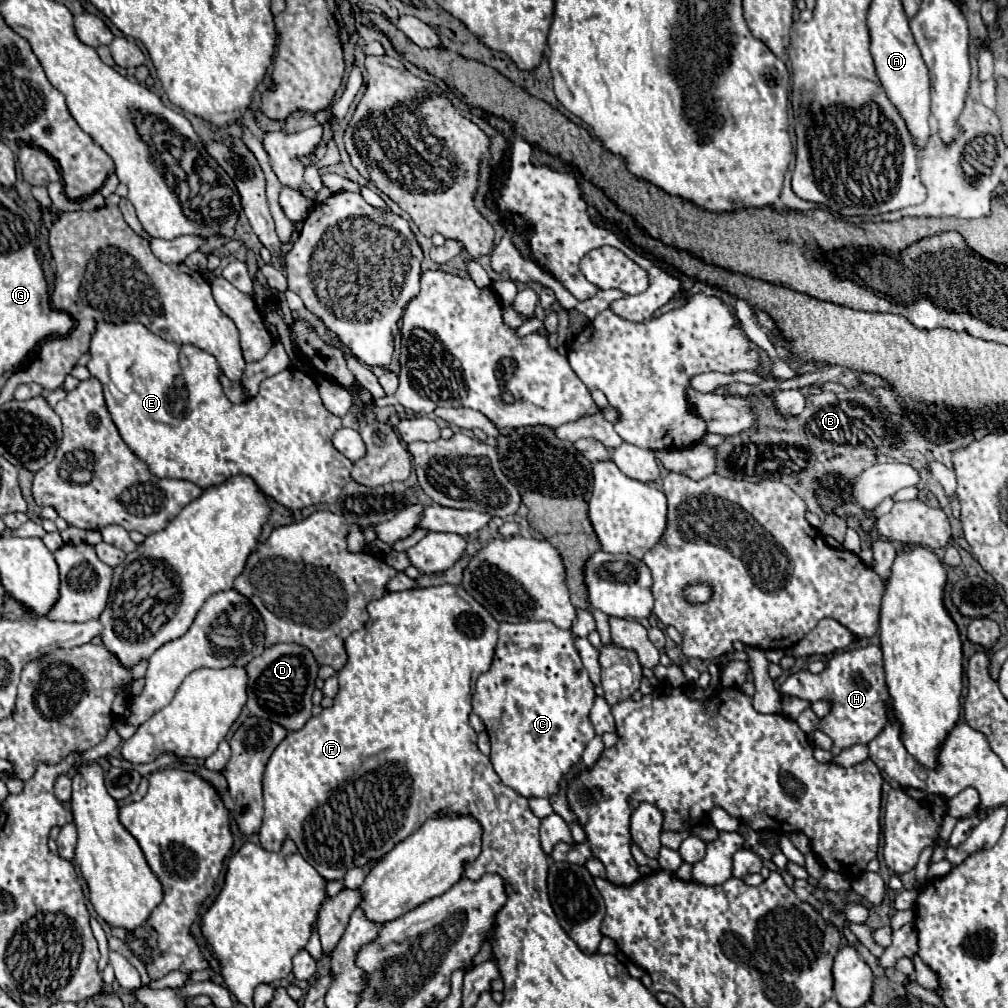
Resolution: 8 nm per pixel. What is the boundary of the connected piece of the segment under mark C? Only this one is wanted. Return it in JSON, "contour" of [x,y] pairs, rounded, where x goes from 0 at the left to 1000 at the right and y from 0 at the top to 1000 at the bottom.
{"contour":[[[544,615],[516,619],[498,617],[494,623],[494,639],[488,661],[484,667],[476,669],[468,698],[486,730],[486,756],[498,776],[520,792],[546,792],[552,788],[556,772],[569,756],[575,754],[581,738],[591,730],[583,712],[589,690],[589,679],[577,663],[565,625],[558,625]]]}

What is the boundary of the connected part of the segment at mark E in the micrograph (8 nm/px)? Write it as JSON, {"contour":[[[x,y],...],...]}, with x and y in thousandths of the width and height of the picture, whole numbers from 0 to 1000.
{"contour":[[[97,321],[95,325],[95,331],[91,333],[91,341],[89,341],[89,349],[91,349],[91,357],[87,359],[87,367],[91,369],[91,373],[95,373],[101,383],[103,383],[103,395],[105,395],[105,403],[107,403],[107,409],[121,433],[121,437],[127,440],[127,444],[141,456],[145,458],[145,462],[149,464],[149,468],[153,472],[169,472],[169,474],[179,474],[179,476],[187,476],[187,478],[192,478],[194,482],[198,482],[200,486],[204,484],[210,484],[210,482],[216,482],[220,478],[224,478],[226,474],[234,472],[234,470],[242,470],[242,472],[248,472],[256,486],[262,490],[262,492],[268,492],[272,494],[276,500],[288,504],[288,506],[298,506],[298,504],[306,504],[306,502],[312,502],[312,500],[331,500],[335,494],[337,494],[337,488],[339,484],[349,476],[347,474],[347,466],[349,466],[349,458],[339,452],[331,440],[329,440],[329,433],[335,425],[339,425],[337,421],[337,415],[327,411],[321,401],[319,401],[319,395],[315,391],[315,381],[302,369],[298,367],[280,367],[278,371],[272,371],[264,377],[260,377],[258,381],[258,389],[256,393],[252,393],[252,397],[248,399],[242,399],[242,401],[230,401],[222,389],[220,389],[220,383],[216,381],[216,373],[218,373],[218,363],[214,361],[214,355],[210,351],[204,351],[200,349],[198,345],[194,343],[187,343],[187,341],[175,341],[175,339],[165,339],[161,337],[159,333],[153,333],[145,323],[141,321]]]}

